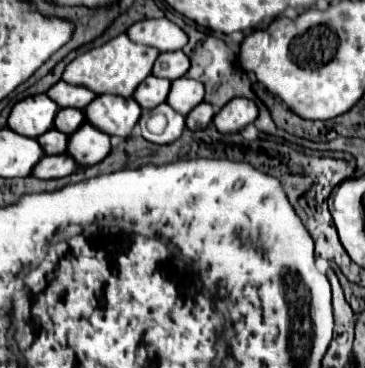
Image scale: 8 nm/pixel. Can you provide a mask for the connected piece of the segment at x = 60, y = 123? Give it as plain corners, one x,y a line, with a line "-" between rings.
60,108
60,112
56,114
56,128
60,128
60,132
76,132
80,128
80,124
84,122
84,114
82,110
76,108

